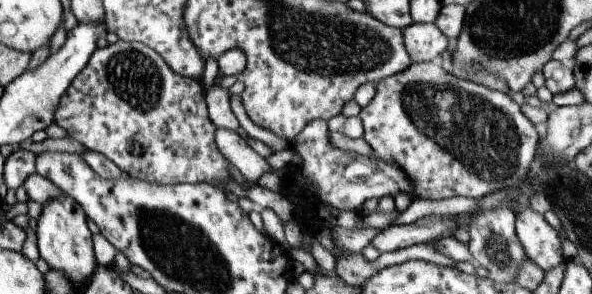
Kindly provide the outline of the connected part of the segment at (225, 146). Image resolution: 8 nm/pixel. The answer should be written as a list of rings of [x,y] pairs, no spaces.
[[[216,128],[214,140],[227,161],[239,169],[243,179],[247,179],[247,188],[258,185],[257,181],[263,173],[275,173],[269,161],[255,152],[235,130]]]

